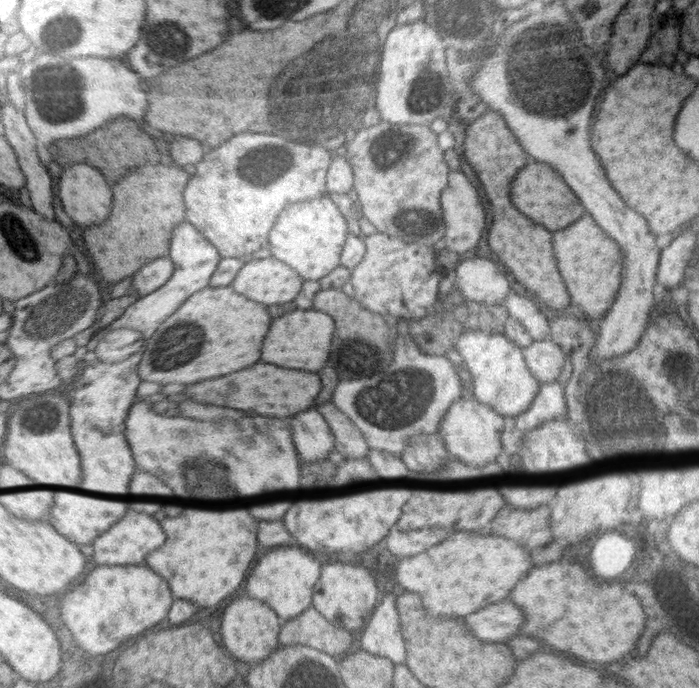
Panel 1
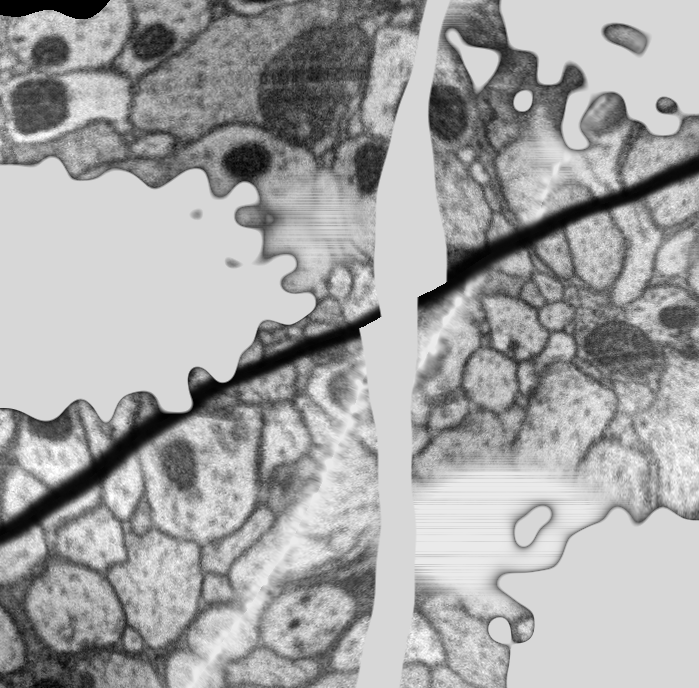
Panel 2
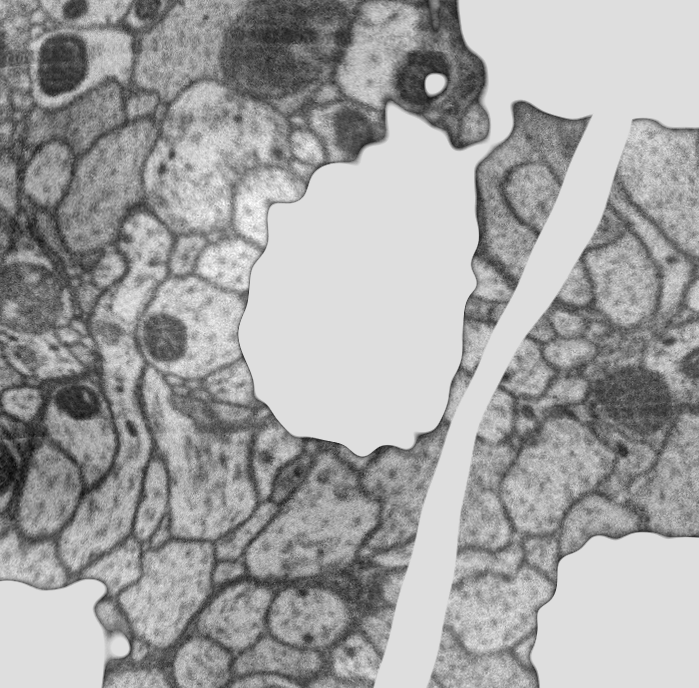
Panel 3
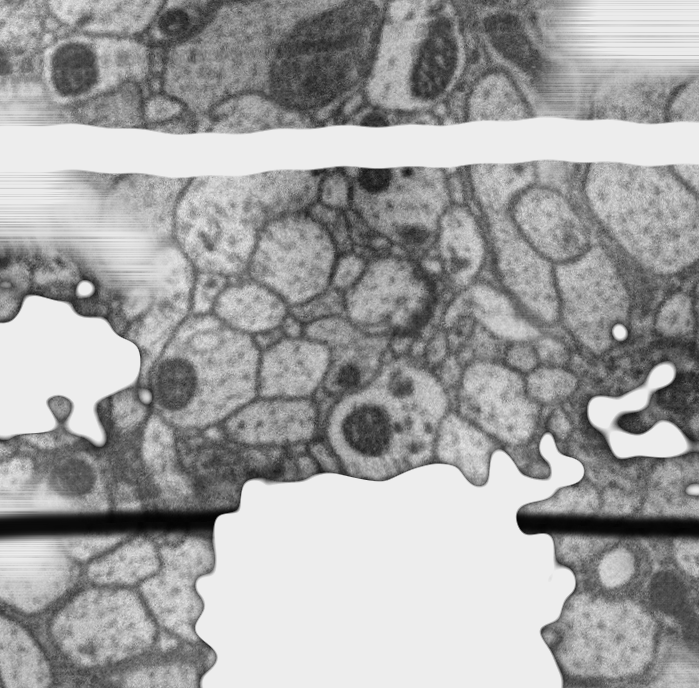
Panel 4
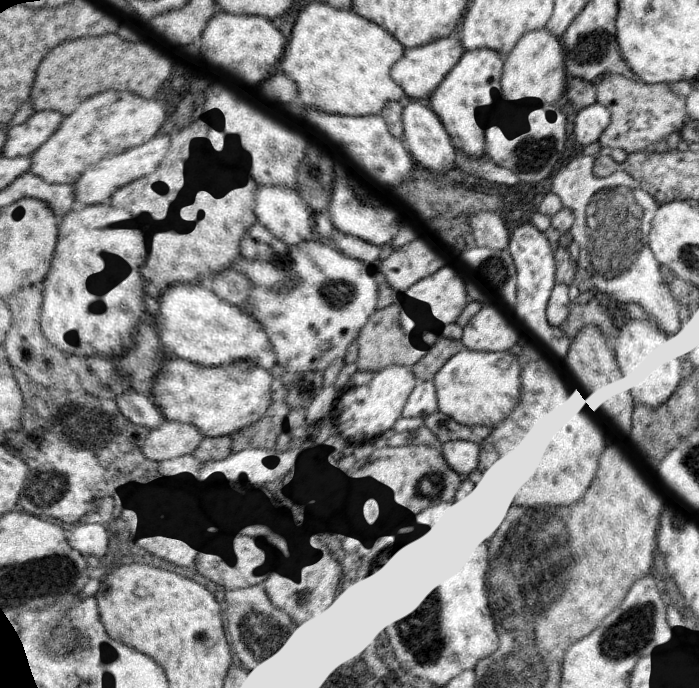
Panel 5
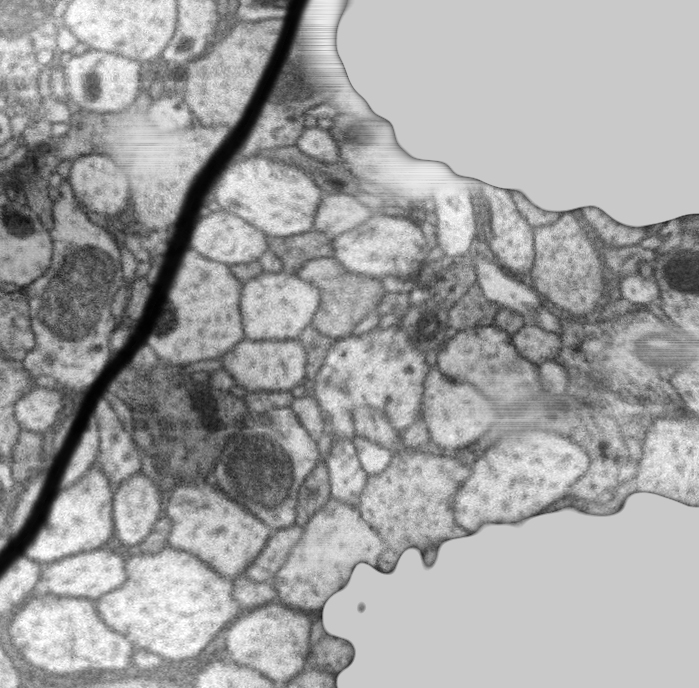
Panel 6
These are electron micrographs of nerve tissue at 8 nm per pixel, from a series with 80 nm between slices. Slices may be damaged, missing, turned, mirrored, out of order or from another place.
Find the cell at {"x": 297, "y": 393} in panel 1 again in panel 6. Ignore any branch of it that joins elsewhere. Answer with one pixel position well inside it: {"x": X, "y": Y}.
{"x": 252, "y": 367}

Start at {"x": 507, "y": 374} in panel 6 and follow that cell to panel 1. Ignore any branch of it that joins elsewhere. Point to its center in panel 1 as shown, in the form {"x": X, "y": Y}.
{"x": 499, "y": 373}

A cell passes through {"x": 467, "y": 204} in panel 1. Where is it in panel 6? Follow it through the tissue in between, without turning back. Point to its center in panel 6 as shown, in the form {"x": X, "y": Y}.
{"x": 456, "y": 218}

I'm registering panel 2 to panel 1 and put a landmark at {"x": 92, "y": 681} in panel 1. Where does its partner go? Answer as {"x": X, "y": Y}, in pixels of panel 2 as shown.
{"x": 53, "y": 676}

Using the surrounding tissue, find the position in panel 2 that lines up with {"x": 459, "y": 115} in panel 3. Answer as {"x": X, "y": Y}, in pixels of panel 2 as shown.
{"x": 491, "y": 156}

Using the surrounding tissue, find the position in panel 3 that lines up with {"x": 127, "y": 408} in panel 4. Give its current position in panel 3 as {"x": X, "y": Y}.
{"x": 122, "y": 354}

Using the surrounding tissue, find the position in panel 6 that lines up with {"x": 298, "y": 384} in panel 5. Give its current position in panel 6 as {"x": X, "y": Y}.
{"x": 430, "y": 325}

